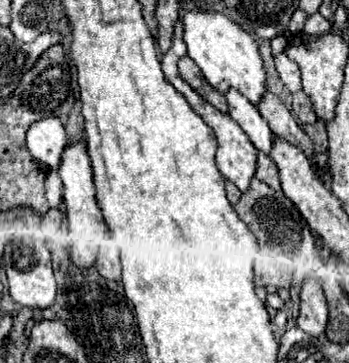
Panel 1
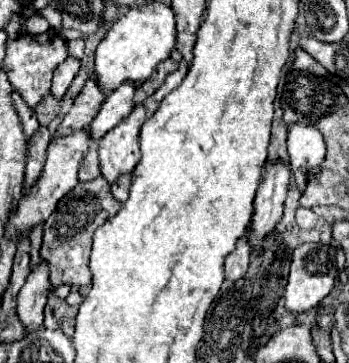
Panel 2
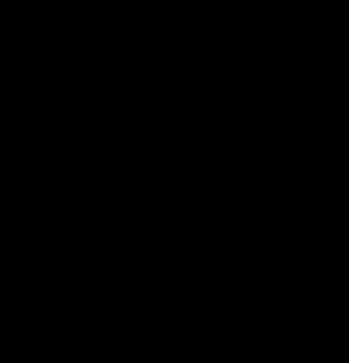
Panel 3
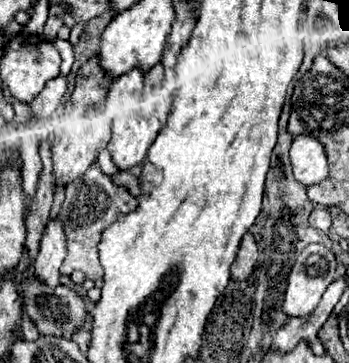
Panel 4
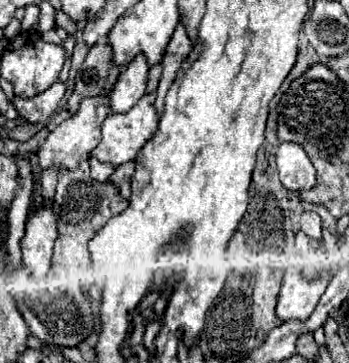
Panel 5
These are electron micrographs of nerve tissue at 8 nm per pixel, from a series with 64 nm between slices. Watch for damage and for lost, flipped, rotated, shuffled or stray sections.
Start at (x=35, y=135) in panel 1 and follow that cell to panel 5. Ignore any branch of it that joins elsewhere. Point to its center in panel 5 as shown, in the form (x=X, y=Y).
(x=296, y=171)

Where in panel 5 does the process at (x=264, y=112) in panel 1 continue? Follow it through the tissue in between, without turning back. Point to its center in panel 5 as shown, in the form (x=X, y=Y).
(x=97, y=77)

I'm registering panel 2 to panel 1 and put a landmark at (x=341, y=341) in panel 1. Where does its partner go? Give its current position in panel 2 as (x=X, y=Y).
(x=1, y=342)

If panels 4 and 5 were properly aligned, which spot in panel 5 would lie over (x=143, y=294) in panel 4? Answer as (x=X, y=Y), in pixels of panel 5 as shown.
(x=141, y=294)

